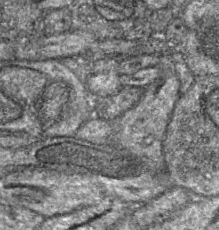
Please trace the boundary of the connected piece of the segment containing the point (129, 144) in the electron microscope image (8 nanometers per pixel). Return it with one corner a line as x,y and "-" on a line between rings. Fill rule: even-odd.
172,53
160,57
159,77
144,89
140,101
113,121
115,133
113,144
130,152
154,172
166,171
163,154
163,139
171,119
174,106
181,96
180,81
172,61

